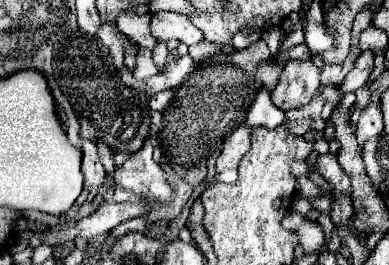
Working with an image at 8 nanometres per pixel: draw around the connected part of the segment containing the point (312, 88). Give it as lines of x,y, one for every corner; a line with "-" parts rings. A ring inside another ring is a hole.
289,60
281,72
279,84
271,92
271,100
281,110
301,108
319,92
319,68
313,60

